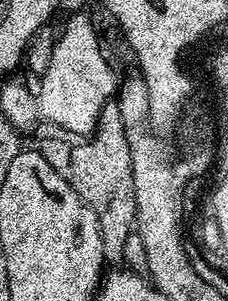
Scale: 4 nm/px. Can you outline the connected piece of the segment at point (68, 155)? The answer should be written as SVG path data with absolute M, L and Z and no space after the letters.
M115 100L108 102L96 121L94 133L87 140L44 138L38 143L40 155L78 192L78 196L94 212L98 220L98 232L102 236L102 252L108 264L123 263L126 252L126 236L136 229L136 205L134 204L134 168L130 168L130 144L126 144L126 132L122 124L122 112Z

